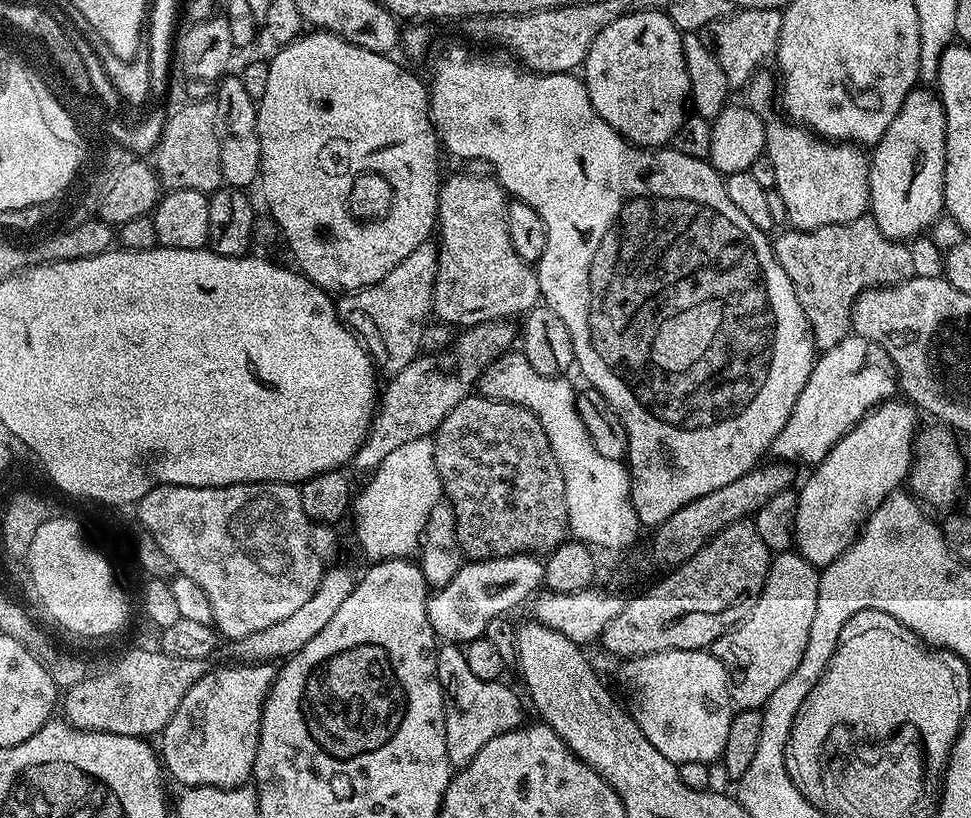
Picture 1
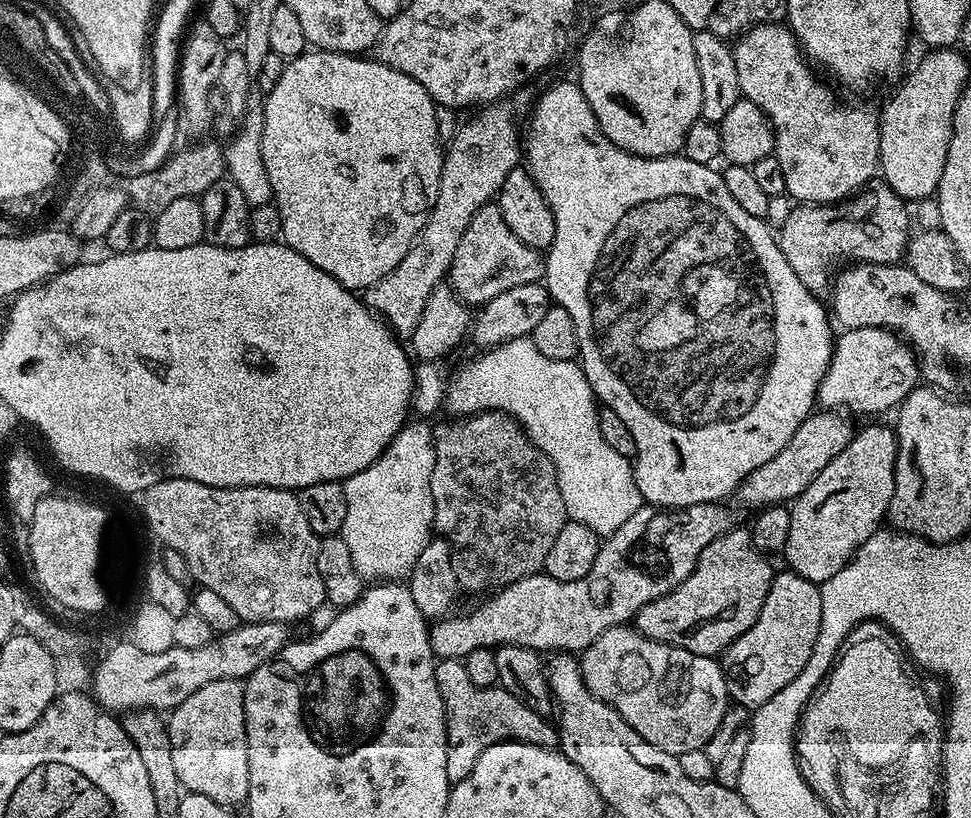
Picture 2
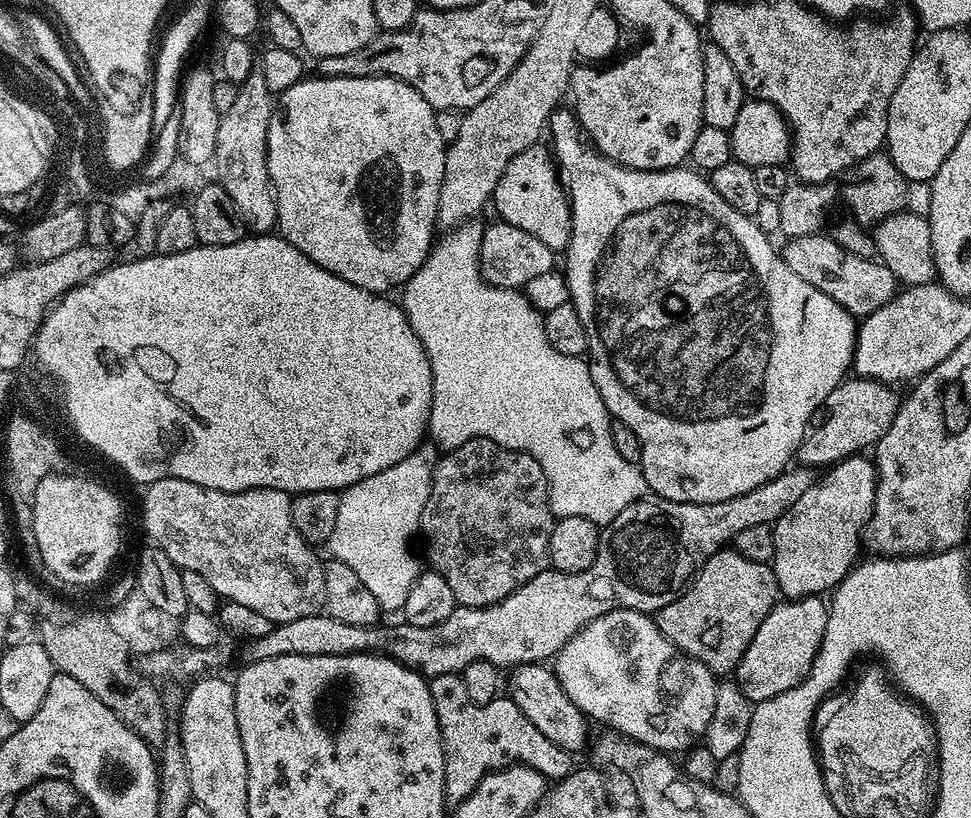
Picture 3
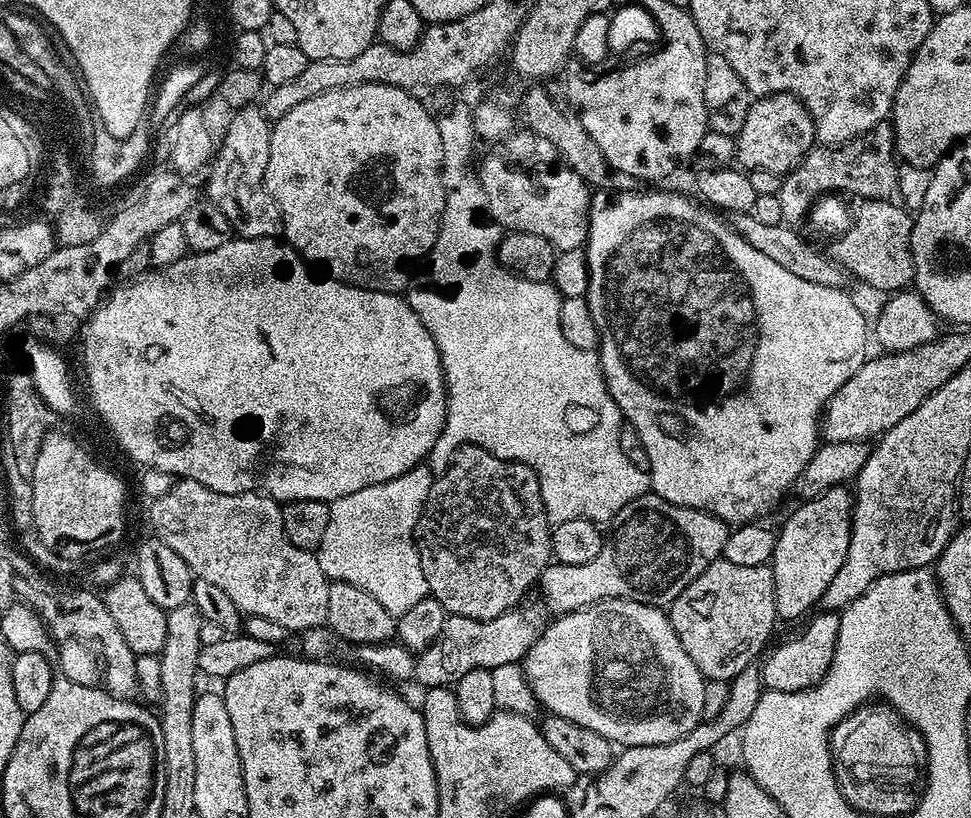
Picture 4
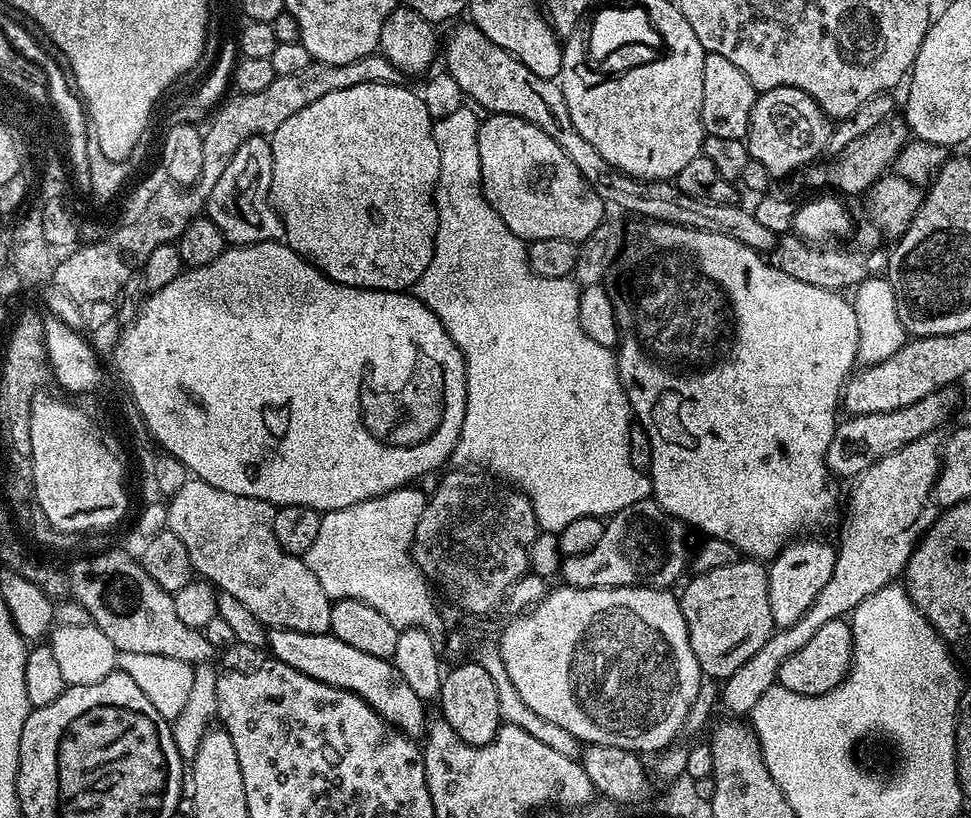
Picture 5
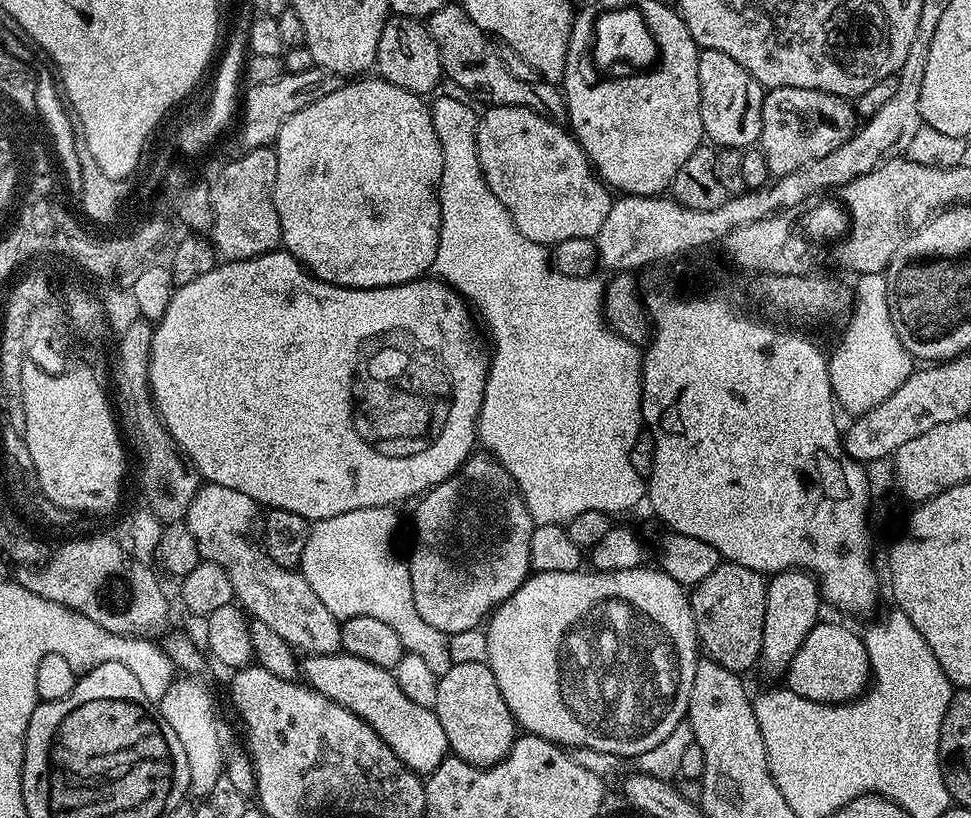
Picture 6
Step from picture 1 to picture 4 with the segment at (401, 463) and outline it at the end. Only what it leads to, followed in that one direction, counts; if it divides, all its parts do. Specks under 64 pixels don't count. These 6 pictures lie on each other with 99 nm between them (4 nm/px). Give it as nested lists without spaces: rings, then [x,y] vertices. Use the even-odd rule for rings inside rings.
[[[417,466],[398,478],[378,482],[378,486],[366,486],[366,490],[354,490],[354,494],[346,494],[331,501],[330,526],[326,526],[326,534],[315,551],[318,566],[322,566],[329,581],[350,582],[350,586],[366,590],[366,594],[371,594],[377,602],[382,602],[382,606],[386,606],[386,610],[390,610],[390,614],[397,618],[406,614],[410,606],[422,602],[429,595],[429,590],[426,574],[422,574],[422,562],[418,558],[414,537],[416,523],[426,506],[433,479],[434,474],[429,468]]]

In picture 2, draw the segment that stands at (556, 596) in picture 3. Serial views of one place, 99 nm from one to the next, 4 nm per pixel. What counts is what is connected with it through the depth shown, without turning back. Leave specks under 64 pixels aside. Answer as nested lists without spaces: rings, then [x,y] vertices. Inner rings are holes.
[[[719,503],[695,504],[686,510],[669,510],[655,506],[641,506],[618,530],[614,530],[601,543],[598,558],[586,578],[578,582],[558,582],[543,574],[527,576],[513,584],[505,584],[495,593],[493,600],[477,606],[465,616],[449,615],[440,618],[429,627],[428,637],[432,639],[432,655],[441,660],[459,660],[469,656],[479,648],[493,650],[502,644],[526,646],[541,654],[570,652],[579,654],[592,645],[606,630],[627,625],[651,600],[670,594],[694,570],[702,550],[722,534],[731,532],[734,527],[732,516]]]

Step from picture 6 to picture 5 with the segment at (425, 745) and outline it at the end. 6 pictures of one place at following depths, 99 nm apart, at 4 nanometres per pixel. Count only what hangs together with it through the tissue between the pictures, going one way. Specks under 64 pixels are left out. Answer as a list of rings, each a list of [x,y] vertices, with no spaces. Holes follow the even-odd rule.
[[[268,628],[267,634],[266,648],[267,651],[272,651],[269,652],[271,659],[282,662],[318,682],[326,682],[335,688],[353,692],[358,698],[365,700],[386,723],[399,728],[405,736],[416,738],[425,731],[425,701],[420,700],[414,690],[410,690],[406,678],[398,674],[391,660],[365,654],[363,650],[357,650],[356,647],[342,642],[342,638],[334,638],[329,631],[306,634],[289,628]]]

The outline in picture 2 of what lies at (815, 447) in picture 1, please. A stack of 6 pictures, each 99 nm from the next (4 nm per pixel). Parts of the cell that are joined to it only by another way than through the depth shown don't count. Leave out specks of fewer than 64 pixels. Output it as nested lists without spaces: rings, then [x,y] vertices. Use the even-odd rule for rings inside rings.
[[[845,328],[835,337],[832,361],[816,392],[816,399],[828,410],[839,409],[839,404],[845,404],[849,413],[884,412],[903,402],[920,379],[917,353],[897,333],[886,328]]]

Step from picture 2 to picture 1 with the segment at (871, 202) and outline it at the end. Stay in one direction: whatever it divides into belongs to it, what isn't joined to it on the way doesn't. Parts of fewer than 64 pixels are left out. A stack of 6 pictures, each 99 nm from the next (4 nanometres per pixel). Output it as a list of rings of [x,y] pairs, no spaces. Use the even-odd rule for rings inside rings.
[[[868,214],[845,224],[826,226],[813,232],[787,231],[774,240],[776,260],[782,266],[782,270],[786,270],[786,278],[790,278],[798,294],[798,302],[806,314],[808,325],[812,327],[812,341],[820,350],[838,346],[842,338],[850,335],[852,308],[862,293],[871,288],[886,288],[893,284],[902,284],[912,279],[918,272],[916,260],[912,257],[911,250],[908,249],[909,245],[899,240],[886,238],[886,234],[882,234],[876,221]]]

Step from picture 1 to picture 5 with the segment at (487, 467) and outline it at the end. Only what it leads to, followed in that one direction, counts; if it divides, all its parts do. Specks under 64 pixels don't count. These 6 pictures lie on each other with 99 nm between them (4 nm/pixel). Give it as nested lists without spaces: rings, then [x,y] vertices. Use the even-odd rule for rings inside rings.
[[[484,470],[451,471],[445,471],[445,476],[439,477],[436,489],[427,497],[412,539],[412,561],[420,567],[424,579],[437,589],[440,587],[462,611],[484,616],[503,602],[504,595],[524,575],[529,575],[528,548],[540,535],[540,524],[534,506],[515,487]]]

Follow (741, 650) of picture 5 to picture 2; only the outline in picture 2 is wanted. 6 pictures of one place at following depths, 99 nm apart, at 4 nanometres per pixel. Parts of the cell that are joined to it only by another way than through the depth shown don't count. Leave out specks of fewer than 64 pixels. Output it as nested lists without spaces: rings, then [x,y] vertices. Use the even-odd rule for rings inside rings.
[[[733,527],[731,532],[722,534],[702,550],[690,578],[682,582],[670,594],[657,600],[651,600],[634,617],[634,627],[646,638],[659,644],[670,644],[673,648],[681,648],[692,652],[695,656],[719,657],[731,644],[754,622],[758,622],[758,614],[762,614],[762,602],[766,602],[766,594],[770,594],[774,568],[768,565],[769,557],[752,546],[752,534],[747,527]]]

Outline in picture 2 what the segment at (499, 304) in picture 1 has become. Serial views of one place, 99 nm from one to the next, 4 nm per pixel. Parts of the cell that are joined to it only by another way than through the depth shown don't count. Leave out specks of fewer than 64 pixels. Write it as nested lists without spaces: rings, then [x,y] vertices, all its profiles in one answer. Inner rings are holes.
[[[495,203],[484,204],[478,214],[470,218],[470,226],[466,226],[466,234],[462,234],[458,250],[454,250],[454,262],[448,267],[446,280],[465,304],[483,306],[504,290],[543,281],[544,261],[545,257],[537,249],[526,246],[526,242],[506,226]]]

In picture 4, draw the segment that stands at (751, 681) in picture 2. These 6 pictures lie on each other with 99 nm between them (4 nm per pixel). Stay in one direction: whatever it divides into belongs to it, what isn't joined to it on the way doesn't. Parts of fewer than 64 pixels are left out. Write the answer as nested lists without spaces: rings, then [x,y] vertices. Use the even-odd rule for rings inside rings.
[[[820,610],[808,622],[809,624],[797,636],[784,641],[776,649],[773,647],[772,654],[765,660],[764,664],[762,663],[764,687],[767,691],[801,692],[807,688],[815,688],[826,674],[826,670],[830,670],[830,662],[834,658],[834,650],[838,642],[840,612]]]

